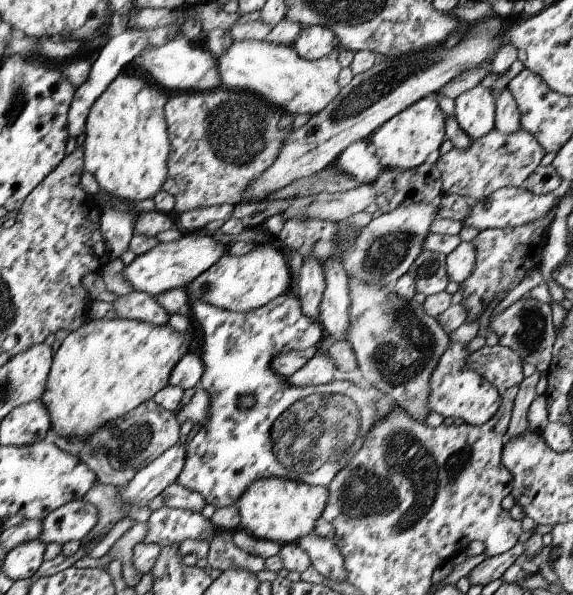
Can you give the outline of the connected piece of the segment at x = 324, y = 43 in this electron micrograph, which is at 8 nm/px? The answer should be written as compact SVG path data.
M314 24L302 27L293 47L301 58L317 60L339 49L339 41L329 26Z

